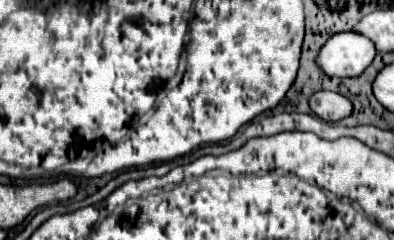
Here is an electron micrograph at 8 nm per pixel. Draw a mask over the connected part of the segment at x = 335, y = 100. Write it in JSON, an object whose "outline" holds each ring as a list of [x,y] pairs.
{"outline":[[[316,92],[310,98],[310,108],[326,122],[338,122],[352,114],[352,102],[336,92]]]}

